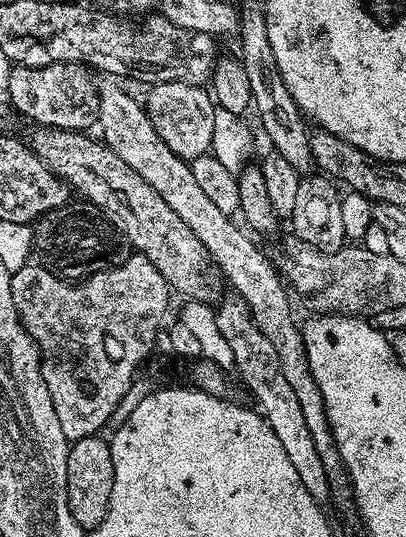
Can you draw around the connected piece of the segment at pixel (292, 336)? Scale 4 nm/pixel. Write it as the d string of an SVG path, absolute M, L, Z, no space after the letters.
M113 82L100 83L97 91L97 122L99 127L101 126L102 135L100 134L100 137L105 145L115 152L115 156L119 156L119 160L127 163L127 168L139 172L139 176L143 176L143 180L147 180L147 184L151 184L151 188L155 188L155 192L159 192L163 196L163 200L167 200L167 204L171 204L171 212L175 212L175 216L179 216L179 220L183 220L187 224L187 228L191 228L191 232L195 232L195 236L199 236L199 240L205 246L208 257L212 261L214 258L218 262L230 284L237 289L234 290L236 297L242 298L247 304L249 314L253 318L253 326L259 328L259 332L263 332L263 336L267 336L267 340L271 340L271 344L275 344L277 355L283 368L283 376L287 376L287 384L291 384L291 389L294 390L295 397L299 400L299 408L303 408L303 420L307 420L307 428L315 440L319 460L323 460L323 468L329 472L329 489L332 497L348 503L352 499L353 488L349 484L349 475L345 467L341 465L341 457L329 427L323 396L319 392L319 384L315 384L315 376L309 367L302 327L299 322L297 324L296 320L293 319L293 310L289 307L290 291L287 289L286 283L283 281L276 265L248 238L250 235L240 225L237 227L233 223L234 219L230 215L223 213L205 195L203 188L199 188L199 184L195 181L195 172L192 165L186 159L175 156L175 152L171 152L171 148L167 148L167 144L163 144L163 140L155 132L155 128L151 124L148 110L145 109L140 101L136 102L123 87L116 86Z

